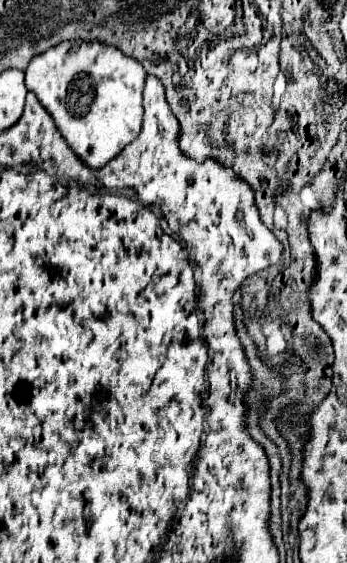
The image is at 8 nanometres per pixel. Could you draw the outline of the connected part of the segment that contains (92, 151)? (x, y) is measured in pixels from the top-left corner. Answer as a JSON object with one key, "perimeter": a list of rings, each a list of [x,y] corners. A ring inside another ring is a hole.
{"perimeter":[[[64,41],[34,57],[26,69],[28,91],[36,93],[70,149],[88,167],[104,167],[138,137],[144,79],[140,61],[100,41]]]}

